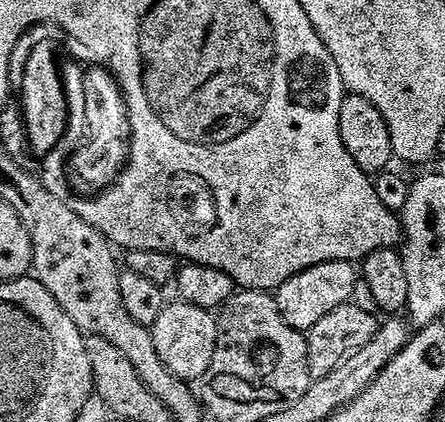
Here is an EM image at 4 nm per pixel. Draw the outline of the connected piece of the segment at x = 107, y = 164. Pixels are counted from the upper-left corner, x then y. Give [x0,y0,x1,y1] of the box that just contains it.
[69,61,136,187]

